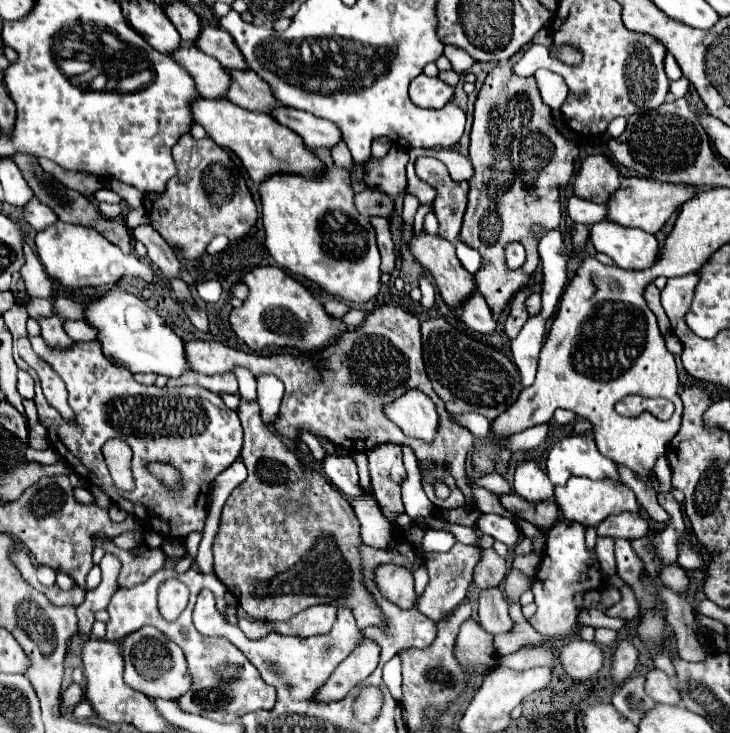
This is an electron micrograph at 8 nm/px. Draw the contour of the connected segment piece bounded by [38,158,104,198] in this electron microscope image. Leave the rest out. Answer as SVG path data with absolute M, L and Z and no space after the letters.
M38 158L38 162L40 162L40 166L42 166L44 172L52 174L60 184L64 184L70 190L76 190L76 192L84 194L86 198L90 198L96 190L104 188L104 180L100 180L98 176L88 176L84 172L64 170L64 168L60 168L58 164L54 164L54 162L46 160L46 158Z

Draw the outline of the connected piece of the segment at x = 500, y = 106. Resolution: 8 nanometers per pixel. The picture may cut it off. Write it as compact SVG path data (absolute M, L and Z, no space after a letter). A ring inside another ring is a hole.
M522 48L512 60L506 64L494 66L486 82L478 94L476 108L474 108L474 126L470 134L470 160L474 166L474 178L470 182L470 202L464 214L462 230L460 230L460 240L478 250L482 256L482 266L480 272L476 274L476 286L478 292L486 298L486 304L490 306L494 318L498 318L504 310L504 306L510 302L510 298L528 286L528 280L532 272L538 266L538 250L536 250L536 240L530 234L532 224L544 224L546 228L556 228L560 224L560 186L566 186L568 180L574 174L576 160L578 160L578 146L568 142L550 122L552 110L542 102L540 90L536 86L536 80L530 78L520 78L512 74L512 64L526 52ZM510 242L520 242L526 248L526 262L518 270L510 270L504 264L504 248Z

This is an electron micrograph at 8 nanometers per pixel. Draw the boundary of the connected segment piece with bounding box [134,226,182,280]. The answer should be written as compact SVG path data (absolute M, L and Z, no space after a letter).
M152 226L134 228L134 238L140 240L148 248L148 258L152 260L154 266L158 266L158 270L162 272L162 276L166 280L180 278L182 264L180 264L178 256L174 254L174 250L164 242L164 238Z

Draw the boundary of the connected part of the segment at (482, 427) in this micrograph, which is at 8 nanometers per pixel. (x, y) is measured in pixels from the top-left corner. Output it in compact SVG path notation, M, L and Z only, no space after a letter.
M478 413L455 414L453 419L466 426L475 438L483 440L489 434L491 425L489 420Z

